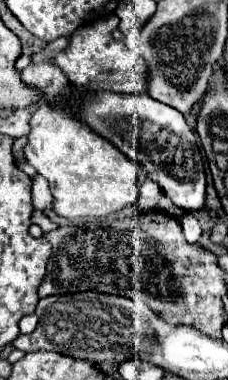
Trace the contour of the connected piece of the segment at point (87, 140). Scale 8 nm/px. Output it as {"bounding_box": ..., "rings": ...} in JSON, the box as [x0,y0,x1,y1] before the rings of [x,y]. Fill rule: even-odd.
{"bounding_box":[25,103,142,219],"rings":[[[49,103],[39,105],[39,109],[31,115],[31,131],[27,135],[27,145],[25,145],[25,159],[27,163],[49,181],[51,193],[53,193],[53,211],[65,219],[75,219],[75,217],[109,217],[139,199],[137,187],[137,175],[142,170],[137,163],[133,163],[127,155],[117,151],[109,141],[97,139],[97,133],[89,131],[81,121],[77,121],[73,115],[69,115],[63,109],[53,109]]]}

